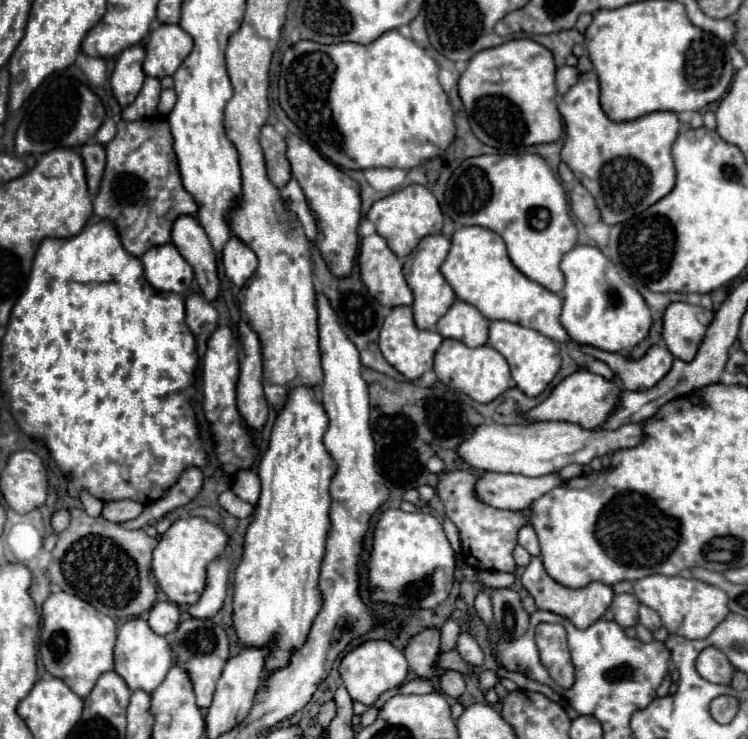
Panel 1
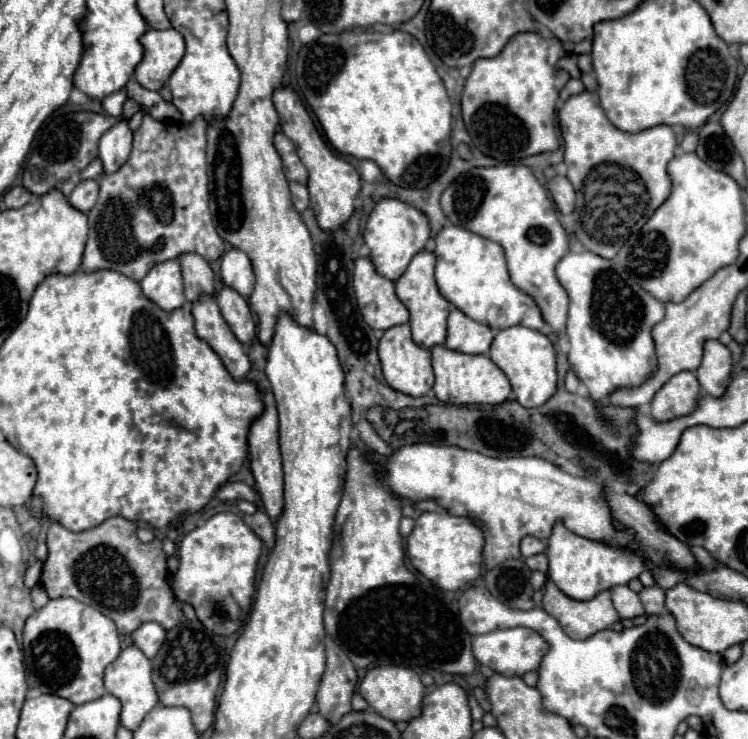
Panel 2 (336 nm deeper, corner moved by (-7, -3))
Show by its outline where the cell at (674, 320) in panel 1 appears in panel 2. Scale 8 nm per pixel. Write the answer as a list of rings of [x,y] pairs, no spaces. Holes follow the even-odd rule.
[[[708,339],[704,343],[702,363],[696,369],[696,377],[702,389],[712,397],[720,397],[728,387],[730,371],[732,371],[732,355],[728,347],[716,339]]]

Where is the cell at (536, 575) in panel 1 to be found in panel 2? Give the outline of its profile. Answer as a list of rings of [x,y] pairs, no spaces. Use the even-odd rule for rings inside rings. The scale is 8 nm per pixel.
[[[550,579],[544,585],[544,611],[552,613],[572,639],[588,639],[620,619],[612,605],[610,591],[602,591],[590,601],[576,601],[564,595]]]

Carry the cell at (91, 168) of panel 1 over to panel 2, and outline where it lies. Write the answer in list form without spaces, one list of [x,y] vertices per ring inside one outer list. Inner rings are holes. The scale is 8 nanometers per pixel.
[[[82,179],[82,181],[74,187],[74,191],[70,193],[68,201],[70,201],[76,209],[88,213],[88,209],[92,209],[92,205],[96,203],[96,197],[98,197],[98,181],[96,181],[96,179]]]

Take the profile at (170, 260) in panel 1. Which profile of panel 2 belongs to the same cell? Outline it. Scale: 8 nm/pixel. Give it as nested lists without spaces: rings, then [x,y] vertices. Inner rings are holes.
[[[176,259],[154,265],[140,281],[144,295],[164,311],[174,311],[186,303],[182,287],[182,269]]]

